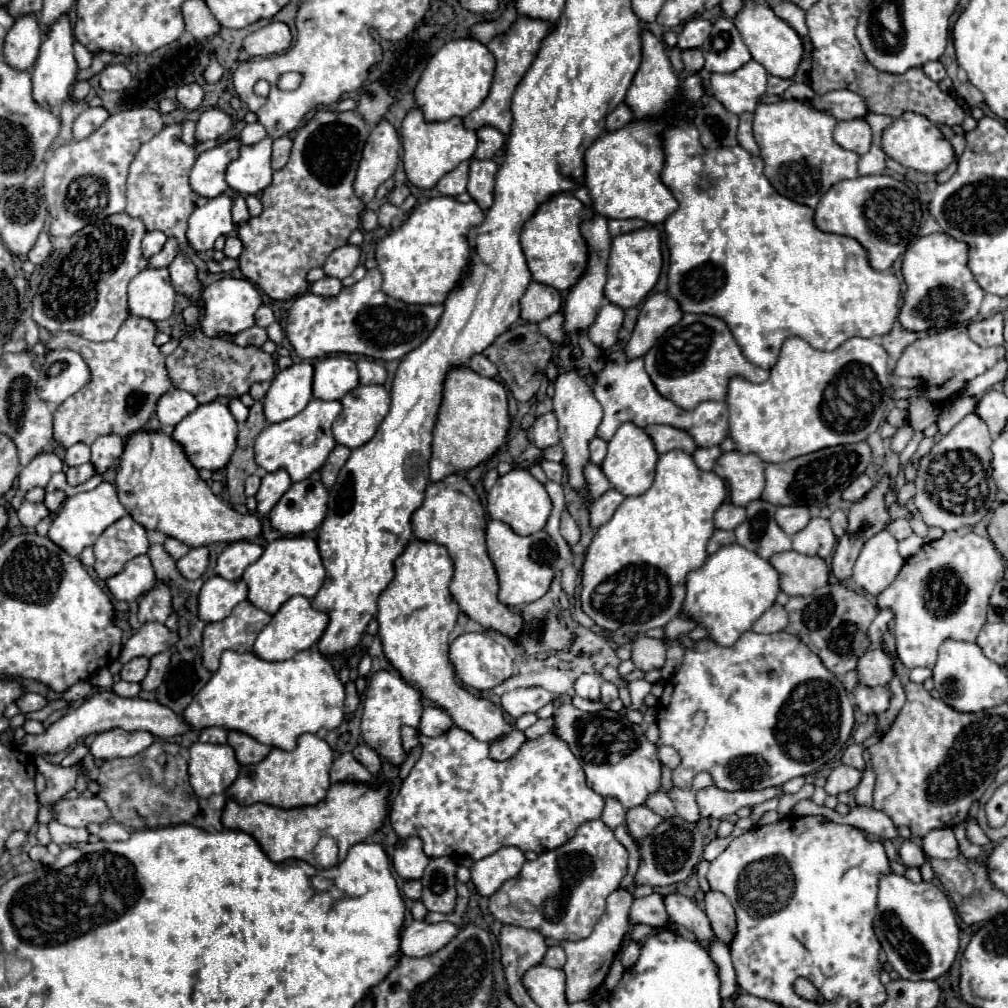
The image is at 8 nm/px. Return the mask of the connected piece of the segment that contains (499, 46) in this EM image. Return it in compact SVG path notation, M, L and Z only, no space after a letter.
M518 16L518 20L512 24L512 28L506 34L498 34L496 38L492 38L486 46L488 50L494 54L496 58L496 70L494 70L494 80L490 86L490 94L486 96L486 100L482 102L480 108L476 108L474 112L470 112L464 118L464 126L468 130L478 130L482 126L494 126L496 130L500 130L502 134L510 134L510 124L512 124L512 112L510 112L510 102L512 102L512 94L516 90L516 86L520 84L520 80L524 78L524 74L528 72L528 68L532 66L538 48L542 44L542 40L548 34L548 24L542 20L532 20L532 18L524 18Z

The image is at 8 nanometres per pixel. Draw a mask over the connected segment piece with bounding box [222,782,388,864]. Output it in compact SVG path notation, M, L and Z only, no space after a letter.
M338 782L332 784L326 798L318 802L316 806L302 806L302 808L276 808L268 804L250 804L240 806L232 798L228 798L224 812L222 812L222 824L232 830L242 830L258 842L258 846L264 850L264 854L272 862L284 862L288 858L298 858L308 864L316 864L312 850L316 842L322 836L332 836L338 844L338 860L342 862L348 854L348 848L352 848L358 842L364 842L368 836L372 836L386 818L386 796L388 796L388 784L382 786L362 786L352 782Z

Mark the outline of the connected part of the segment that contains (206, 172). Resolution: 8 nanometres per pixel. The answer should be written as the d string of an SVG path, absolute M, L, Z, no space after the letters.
M228 140L212 150L198 154L190 172L190 186L198 196L216 198L228 190L224 172L226 166L238 156L238 148L240 140Z

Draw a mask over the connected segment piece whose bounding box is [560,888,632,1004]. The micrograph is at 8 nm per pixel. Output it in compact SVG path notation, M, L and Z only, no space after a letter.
M624 888L614 890L606 898L606 910L604 910L602 918L598 920L594 932L584 940L560 944L566 952L566 966L562 970L566 974L566 1002L568 1004L580 1002L582 998L590 998L590 994L594 994L594 990L598 990L598 986L604 982L604 978L610 970L610 964L614 962L614 958L622 946L622 940L630 928L630 924L628 924L628 906L630 904L632 904L632 894L624 894Z

